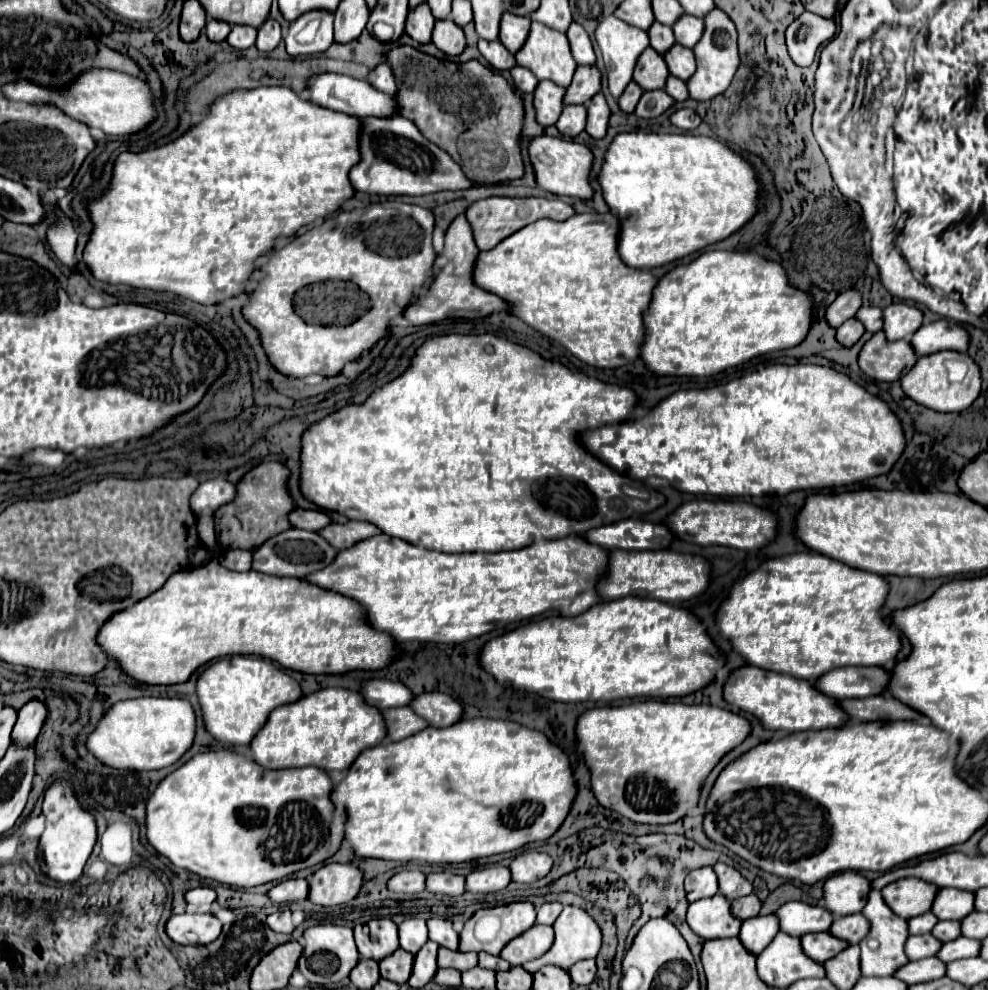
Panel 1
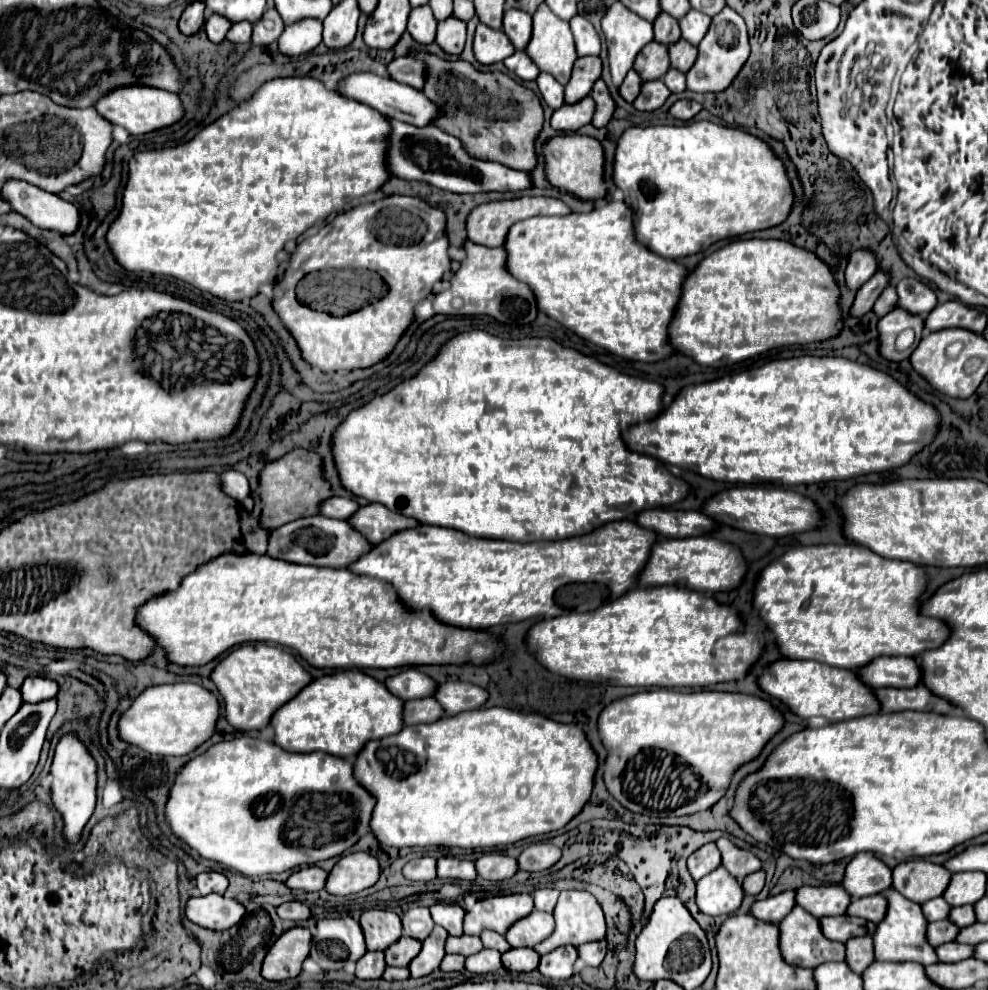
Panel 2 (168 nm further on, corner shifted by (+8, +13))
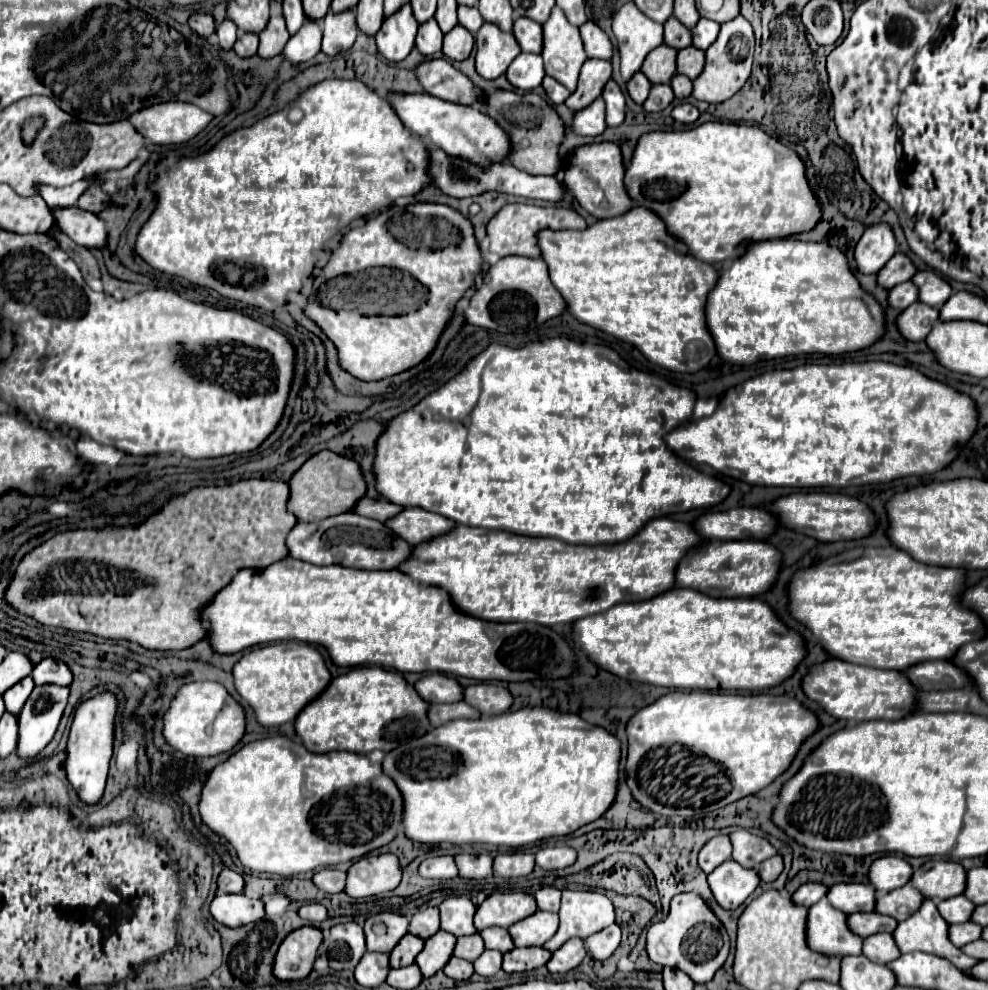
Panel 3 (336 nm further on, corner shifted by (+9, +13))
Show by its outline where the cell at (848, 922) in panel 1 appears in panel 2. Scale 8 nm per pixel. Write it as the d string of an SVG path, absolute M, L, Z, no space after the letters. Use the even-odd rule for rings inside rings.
M883 894L877 896L867 896L867 898L855 898L847 910L847 914L871 920L871 922L881 922L885 918L887 910L887 898Z

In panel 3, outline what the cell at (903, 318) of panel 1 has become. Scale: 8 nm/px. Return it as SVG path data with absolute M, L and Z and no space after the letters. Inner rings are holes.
M932 270L916 272L912 282L918 288L918 302L922 302L922 304L928 304L928 306L940 310L944 306L944 302L950 298L950 284Z

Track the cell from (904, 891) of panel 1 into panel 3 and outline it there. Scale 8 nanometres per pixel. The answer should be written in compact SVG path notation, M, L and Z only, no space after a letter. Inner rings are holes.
M928 860L912 872L910 884L926 898L946 900L962 894L966 884L966 870L958 862Z

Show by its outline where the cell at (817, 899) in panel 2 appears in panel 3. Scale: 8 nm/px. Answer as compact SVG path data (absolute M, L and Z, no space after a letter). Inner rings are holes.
M834 884L826 892L826 900L840 912L872 912L876 892L868 884Z

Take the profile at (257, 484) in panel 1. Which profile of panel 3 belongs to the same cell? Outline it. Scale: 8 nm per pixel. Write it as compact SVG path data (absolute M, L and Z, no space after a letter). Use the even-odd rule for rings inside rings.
M322 450L310 456L288 480L290 496L286 508L298 518L298 522L318 522L342 512L350 512L358 498L362 498L366 484L360 476L360 468L354 460L338 456L330 450Z

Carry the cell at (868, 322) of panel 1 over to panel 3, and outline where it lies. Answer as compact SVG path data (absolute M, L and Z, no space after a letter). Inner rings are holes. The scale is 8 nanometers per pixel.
M904 282L898 284L890 290L888 294L888 306L890 308L898 308L904 310L906 306L910 306L912 302L916 302L916 286L912 282Z

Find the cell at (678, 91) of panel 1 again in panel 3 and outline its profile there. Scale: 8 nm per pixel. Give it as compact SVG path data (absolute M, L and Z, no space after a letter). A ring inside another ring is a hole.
M676 74L676 76L672 78L670 86L672 86L676 98L680 98L680 100L682 100L682 98L688 98L690 92L692 92L692 80L686 78L686 76L682 76L682 74Z

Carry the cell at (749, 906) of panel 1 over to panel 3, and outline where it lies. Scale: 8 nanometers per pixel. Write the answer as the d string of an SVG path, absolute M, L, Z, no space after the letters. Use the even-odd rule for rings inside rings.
M774 856L774 858L768 858L766 862L762 862L762 866L758 868L758 876L762 882L768 882L768 878L778 878L782 868L784 868L782 858Z

